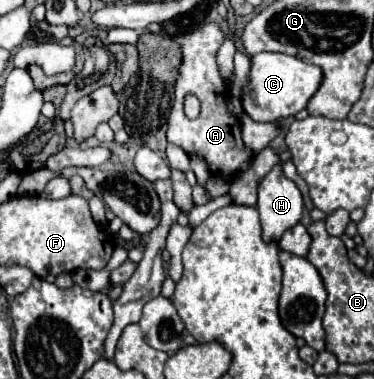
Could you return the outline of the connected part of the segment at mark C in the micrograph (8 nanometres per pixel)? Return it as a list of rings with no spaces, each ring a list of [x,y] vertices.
[[[260,52],[252,56],[250,80],[242,88],[242,108],[256,122],[276,122],[280,118],[288,118],[306,108],[312,94],[318,90],[322,82],[322,70],[314,64],[302,62],[296,56],[280,54],[280,52]]]

